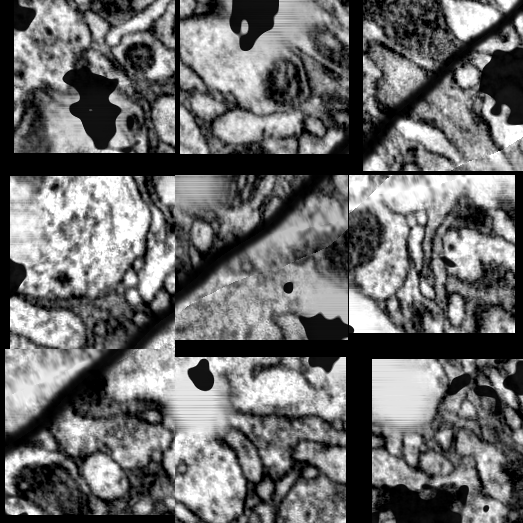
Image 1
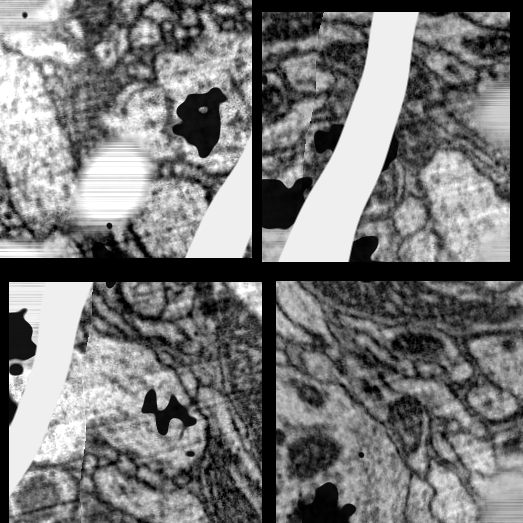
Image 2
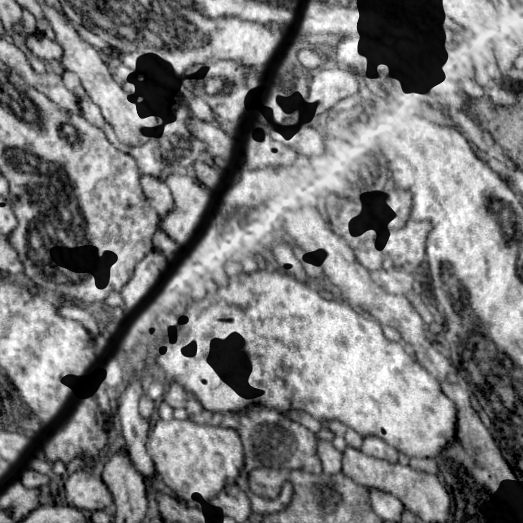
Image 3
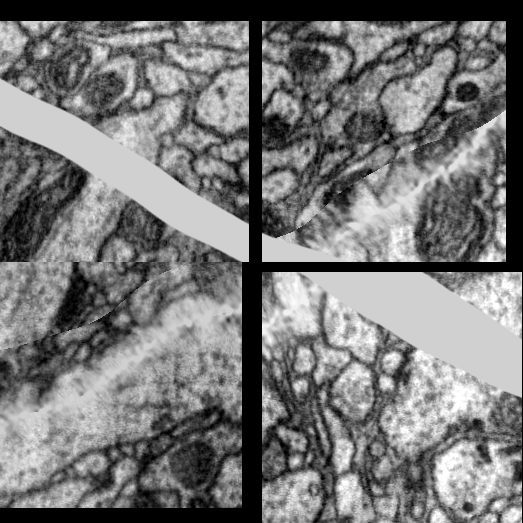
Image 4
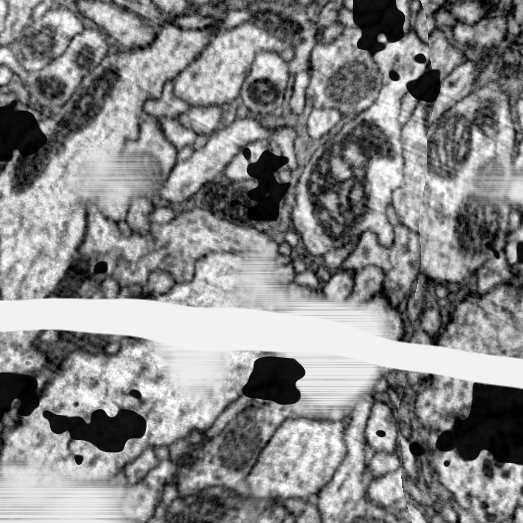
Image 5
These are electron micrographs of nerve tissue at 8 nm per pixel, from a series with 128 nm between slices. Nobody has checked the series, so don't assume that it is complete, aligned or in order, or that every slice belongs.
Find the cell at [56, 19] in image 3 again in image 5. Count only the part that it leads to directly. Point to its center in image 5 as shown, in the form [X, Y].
[343, 190]

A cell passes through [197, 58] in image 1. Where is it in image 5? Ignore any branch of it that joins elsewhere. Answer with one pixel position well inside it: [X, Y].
[216, 76]

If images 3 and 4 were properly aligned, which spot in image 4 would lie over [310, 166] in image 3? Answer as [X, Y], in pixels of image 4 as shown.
[205, 164]

